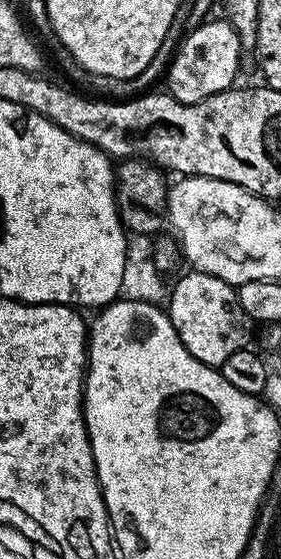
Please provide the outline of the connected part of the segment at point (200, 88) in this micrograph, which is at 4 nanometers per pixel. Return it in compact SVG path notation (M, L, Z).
M214 19L202 23L192 34L178 44L170 66L165 72L165 90L181 103L199 103L221 91L231 90L238 75L238 58L242 55L242 43L234 23Z

